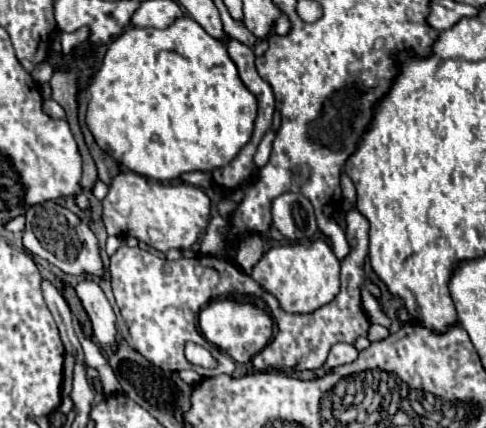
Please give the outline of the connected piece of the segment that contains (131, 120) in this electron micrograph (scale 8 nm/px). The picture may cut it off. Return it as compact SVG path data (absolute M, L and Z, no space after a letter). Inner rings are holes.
M180 16L176 18L168 28L128 28L124 30L110 46L108 46L108 52L98 68L98 72L94 74L94 80L90 82L90 100L88 100L88 110L86 110L86 122L88 122L88 128L90 132L94 134L94 140L96 144L108 152L116 162L124 164L128 170L140 174L140 176L146 176L146 178L152 178L152 180L158 180L158 182L168 182L168 180L174 180L178 176L182 176L184 172L194 172L194 170L200 170L200 172L212 172L214 168L222 168L226 166L238 152L242 146L248 144L250 136L252 136L252 126L254 126L254 118L256 118L256 98L250 94L250 90L242 84L240 76L238 76L238 70L236 70L236 64L232 62L232 58L228 56L228 50L226 46L212 38L194 18L190 16Z

